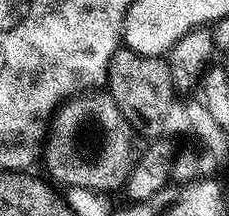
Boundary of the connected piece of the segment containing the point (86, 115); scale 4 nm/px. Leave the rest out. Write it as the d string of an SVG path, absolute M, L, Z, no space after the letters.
M82 92L66 98L48 123L43 143L44 173L54 183L62 182L65 188L120 191L139 157L136 141L133 126L119 112L112 96L107 92Z

